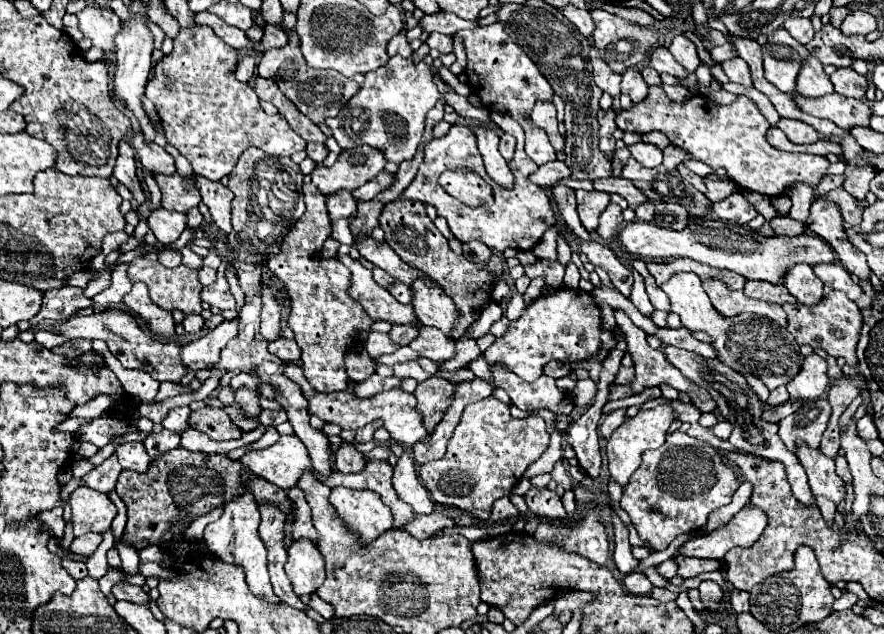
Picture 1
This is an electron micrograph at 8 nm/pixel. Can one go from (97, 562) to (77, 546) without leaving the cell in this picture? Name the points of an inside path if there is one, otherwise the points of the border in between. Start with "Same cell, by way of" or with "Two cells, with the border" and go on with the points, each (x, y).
Two cells, with the border (87, 558), (89, 558), (91, 554), (93, 554), (98, 549), (99, 545), (102, 543), (102, 534)

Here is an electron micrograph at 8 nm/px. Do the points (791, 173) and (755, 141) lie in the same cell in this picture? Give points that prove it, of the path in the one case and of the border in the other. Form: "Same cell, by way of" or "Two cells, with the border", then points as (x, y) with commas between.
Same cell, by way of (765, 158)

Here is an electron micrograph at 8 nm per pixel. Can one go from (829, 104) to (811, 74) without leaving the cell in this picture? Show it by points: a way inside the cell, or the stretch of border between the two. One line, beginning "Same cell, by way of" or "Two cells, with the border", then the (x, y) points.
Two cells, with the border (795, 90), (798, 93), (801, 93), (802, 95), (805, 95), (809, 98), (823, 97), (824, 95), (831, 95), (835, 92)

